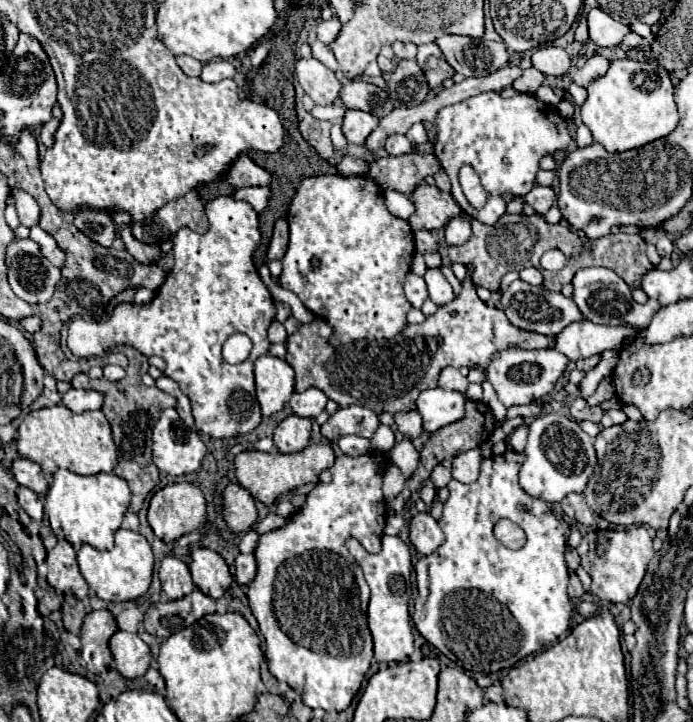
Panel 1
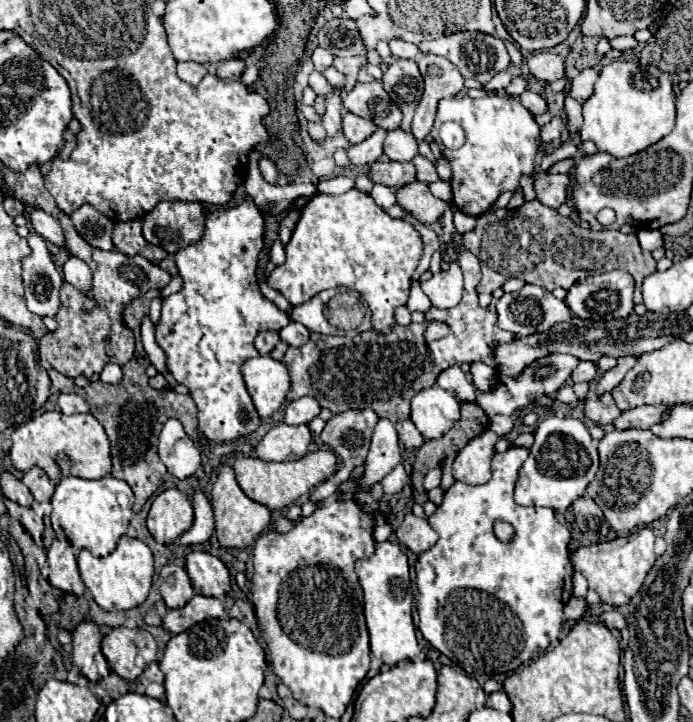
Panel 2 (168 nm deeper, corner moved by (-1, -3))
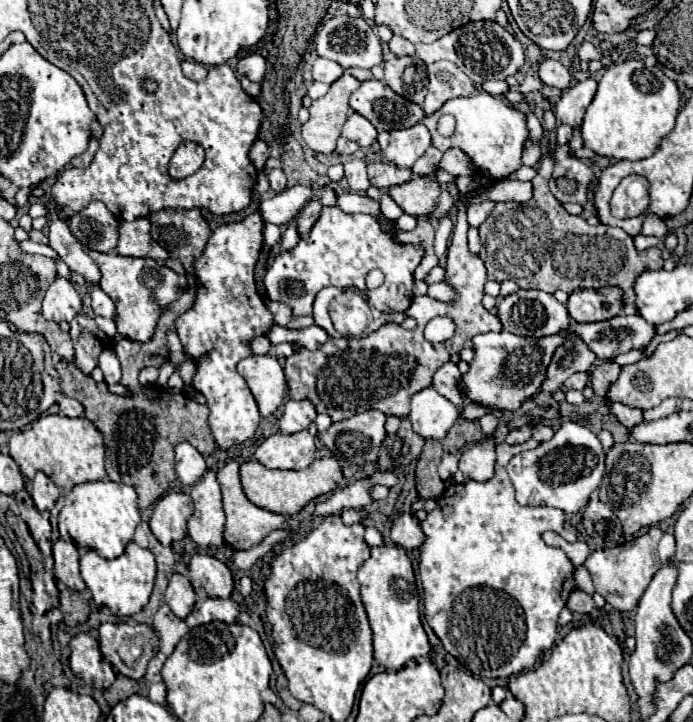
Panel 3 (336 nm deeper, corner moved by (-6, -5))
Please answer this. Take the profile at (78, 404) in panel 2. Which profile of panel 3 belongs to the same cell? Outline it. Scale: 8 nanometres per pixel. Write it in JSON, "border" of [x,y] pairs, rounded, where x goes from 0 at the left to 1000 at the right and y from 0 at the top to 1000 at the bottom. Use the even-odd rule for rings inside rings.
{"border":[[[85,548],[85,565],[88,565],[88,573],[91,576],[100,576],[100,579],[111,579],[111,576],[120,576],[123,565],[114,554],[108,551],[100,551],[100,548]]]}

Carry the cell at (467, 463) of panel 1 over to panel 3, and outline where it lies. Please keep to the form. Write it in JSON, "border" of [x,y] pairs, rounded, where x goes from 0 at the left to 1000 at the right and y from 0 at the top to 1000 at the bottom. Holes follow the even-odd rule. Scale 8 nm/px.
{"border":[[[700,607],[680,620],[674,620],[662,637],[662,651],[657,657],[657,668],[703,668],[714,657],[714,609]]]}

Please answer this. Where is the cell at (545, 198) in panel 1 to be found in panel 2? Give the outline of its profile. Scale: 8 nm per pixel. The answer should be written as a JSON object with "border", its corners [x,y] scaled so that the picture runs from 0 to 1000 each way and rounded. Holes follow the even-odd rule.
{"border":[[[776,241],[771,244],[771,263],[782,283],[794,288],[805,288],[817,280],[823,244],[820,241]]]}

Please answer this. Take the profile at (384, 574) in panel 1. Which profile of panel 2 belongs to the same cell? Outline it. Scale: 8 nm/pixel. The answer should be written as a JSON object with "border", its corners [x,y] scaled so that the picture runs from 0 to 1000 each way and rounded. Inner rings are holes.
{"border":[[[569,751],[543,753],[543,765],[534,773],[514,776],[514,795],[525,817],[525,853],[534,878],[534,900],[554,920],[569,922],[577,914],[606,906],[600,868],[595,864],[595,812],[589,795],[589,773]]]}

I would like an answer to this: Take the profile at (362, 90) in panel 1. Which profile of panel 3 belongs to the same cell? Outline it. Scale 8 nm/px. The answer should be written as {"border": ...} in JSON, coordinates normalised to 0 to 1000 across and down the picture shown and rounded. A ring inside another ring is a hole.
{"border":[[[530,111],[509,127],[504,147],[527,161],[544,183],[599,175],[610,166],[610,152],[584,136],[576,136],[556,114]]]}

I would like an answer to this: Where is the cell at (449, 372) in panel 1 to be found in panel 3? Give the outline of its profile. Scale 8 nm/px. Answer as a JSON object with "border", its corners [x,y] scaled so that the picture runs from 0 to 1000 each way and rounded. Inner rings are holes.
{"border":[[[654,501],[639,504],[625,524],[625,537],[639,546],[645,554],[651,554],[657,562],[668,562],[674,554],[674,546],[665,535],[665,515]]]}

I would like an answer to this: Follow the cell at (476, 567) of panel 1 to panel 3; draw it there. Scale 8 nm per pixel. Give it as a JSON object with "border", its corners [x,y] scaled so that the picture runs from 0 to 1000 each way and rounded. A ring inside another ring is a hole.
{"border":[[[766,607],[755,615],[743,615],[743,618],[734,618],[734,615],[720,615],[717,618],[717,643],[714,643],[714,659],[706,665],[706,668],[685,668],[685,665],[677,665],[671,670],[654,670],[648,673],[639,687],[631,693],[631,704],[625,709],[616,712],[616,720],[608,723],[608,731],[616,742],[613,753],[608,756],[608,776],[605,776],[605,795],[608,795],[608,806],[610,806],[610,820],[613,820],[613,859],[619,861],[619,867],[625,870],[625,875],[631,878],[631,884],[636,886],[639,898],[657,909],[685,939],[723,939],[723,936],[743,936],[743,934],[752,934],[755,928],[763,928],[769,925],[781,909],[795,900],[795,895],[801,892],[801,884],[804,884],[804,859],[807,859],[807,848],[815,842],[818,837],[818,828],[824,823],[824,817],[830,817],[830,803],[827,803],[827,795],[830,795],[830,784],[827,778],[818,773],[818,767],[810,762],[810,759],[795,759],[789,756],[784,748],[781,748],[781,740],[786,734],[798,734],[804,740],[810,740],[818,751],[830,751],[833,742],[830,737],[818,729],[818,715],[815,709],[804,706],[804,704],[766,704],[766,701],[752,701],[746,698],[743,693],[743,676],[740,676],[740,668],[734,665],[734,657],[732,657],[732,640],[743,632],[743,629],[752,629],[758,623],[769,623],[775,620],[778,615]]]}

